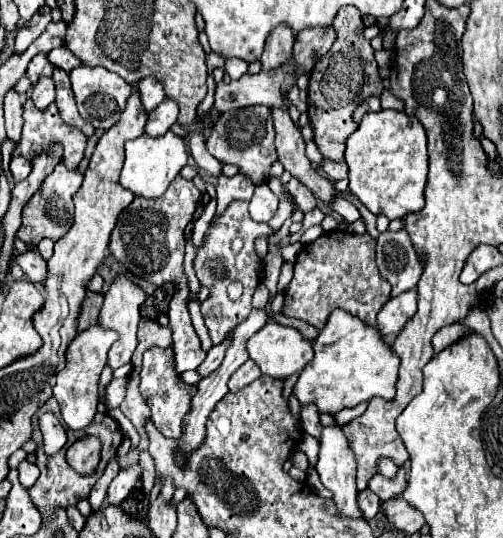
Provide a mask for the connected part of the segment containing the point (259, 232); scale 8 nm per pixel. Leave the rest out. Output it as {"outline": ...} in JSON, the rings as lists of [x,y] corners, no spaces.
{"outline":[[[235,200],[227,206],[219,220],[213,220],[205,234],[205,242],[195,258],[195,272],[203,286],[211,290],[209,298],[201,304],[205,324],[213,344],[221,344],[229,330],[243,322],[251,312],[251,296],[259,284],[262,261],[254,248],[255,238],[271,236],[269,224],[259,224],[249,216],[249,202]]]}

